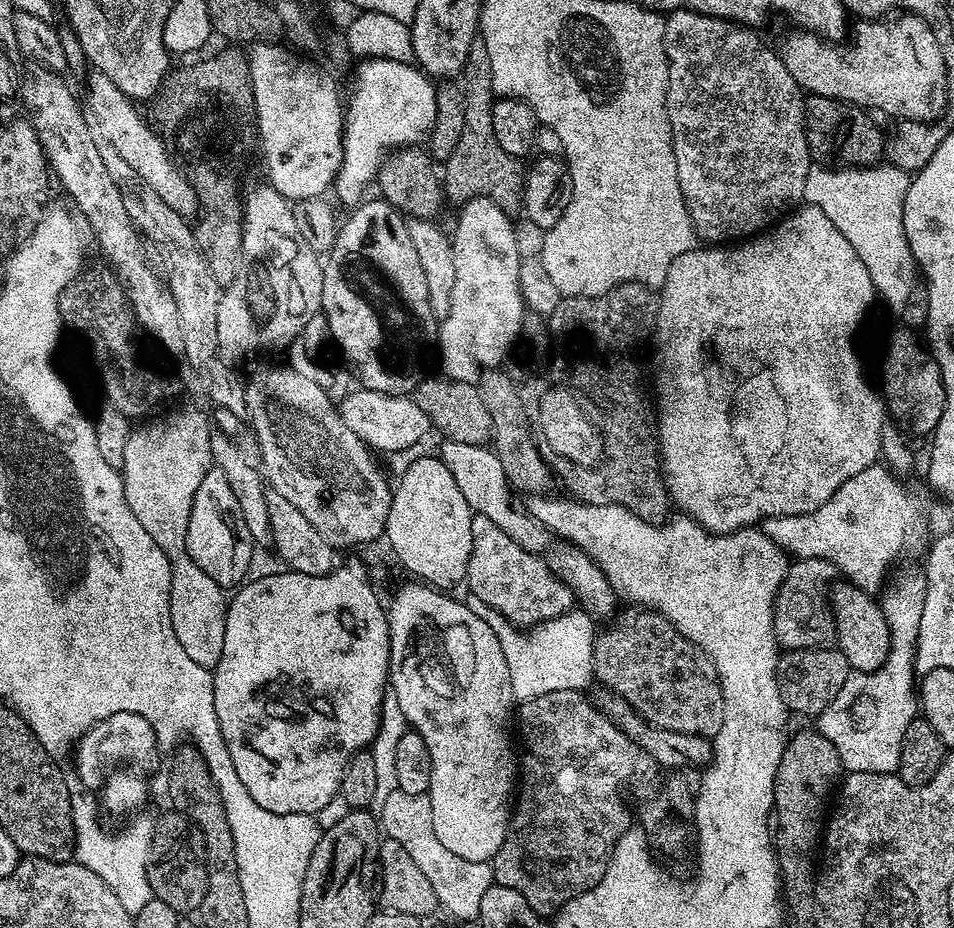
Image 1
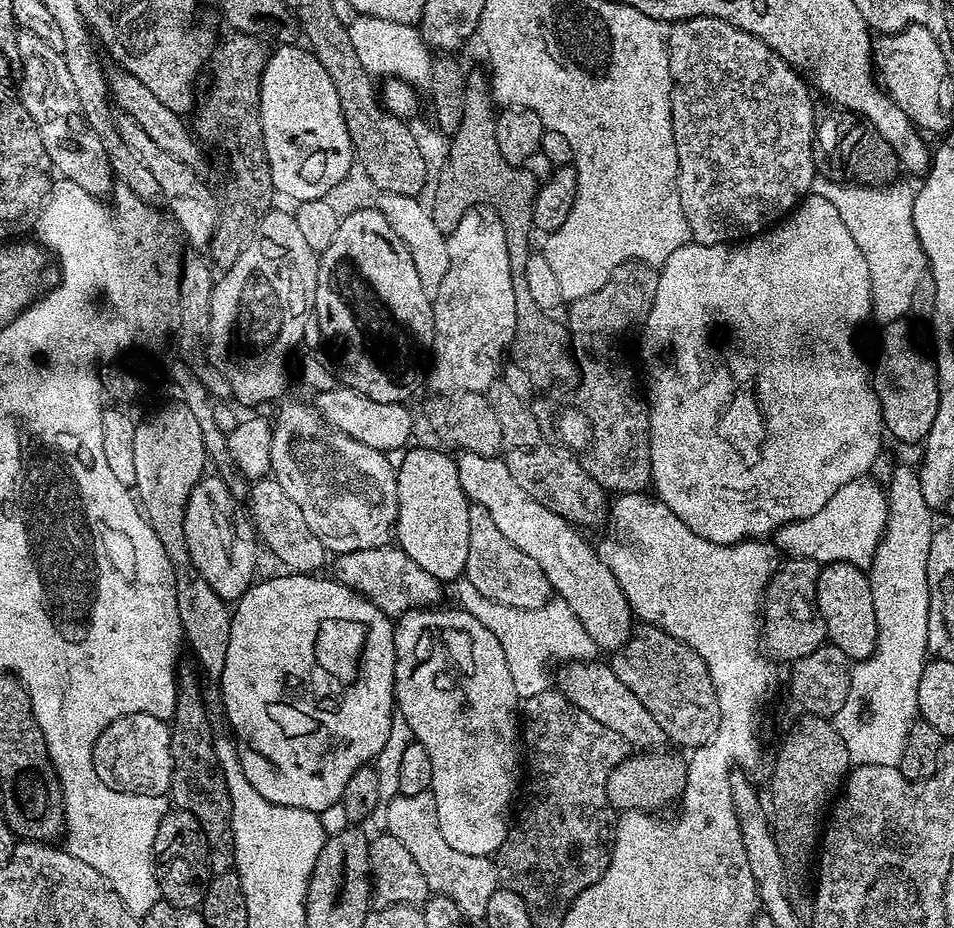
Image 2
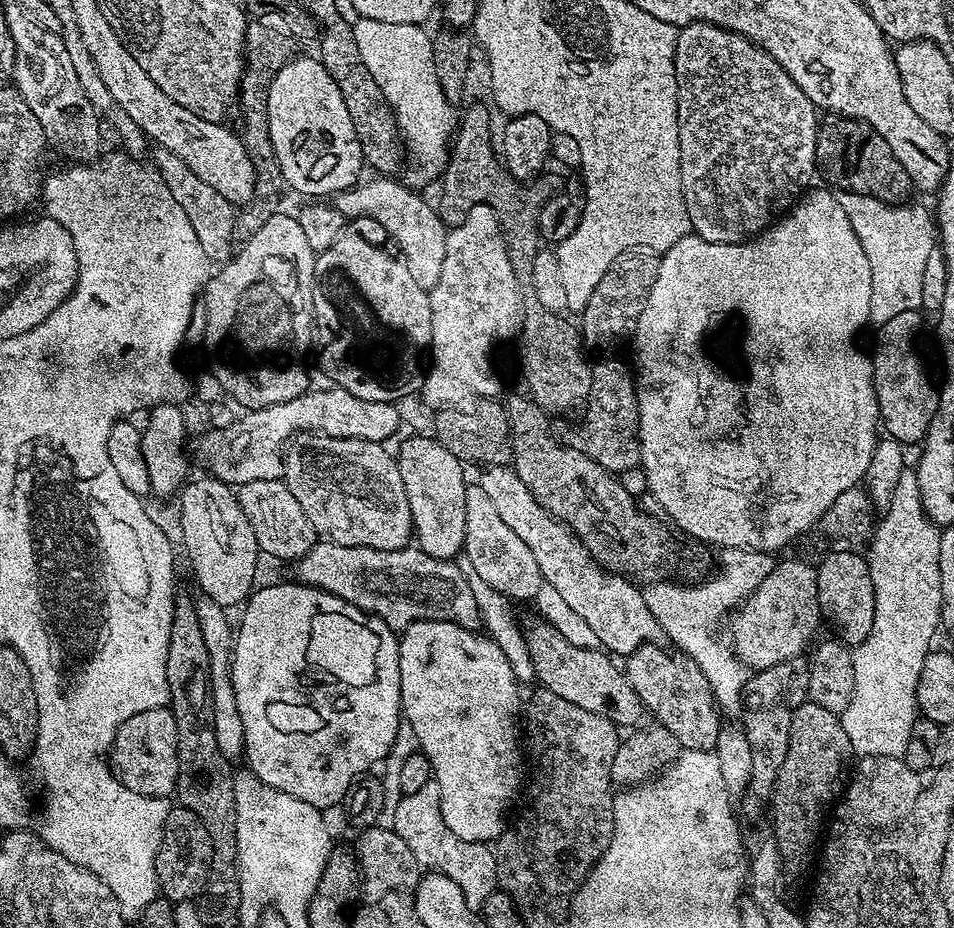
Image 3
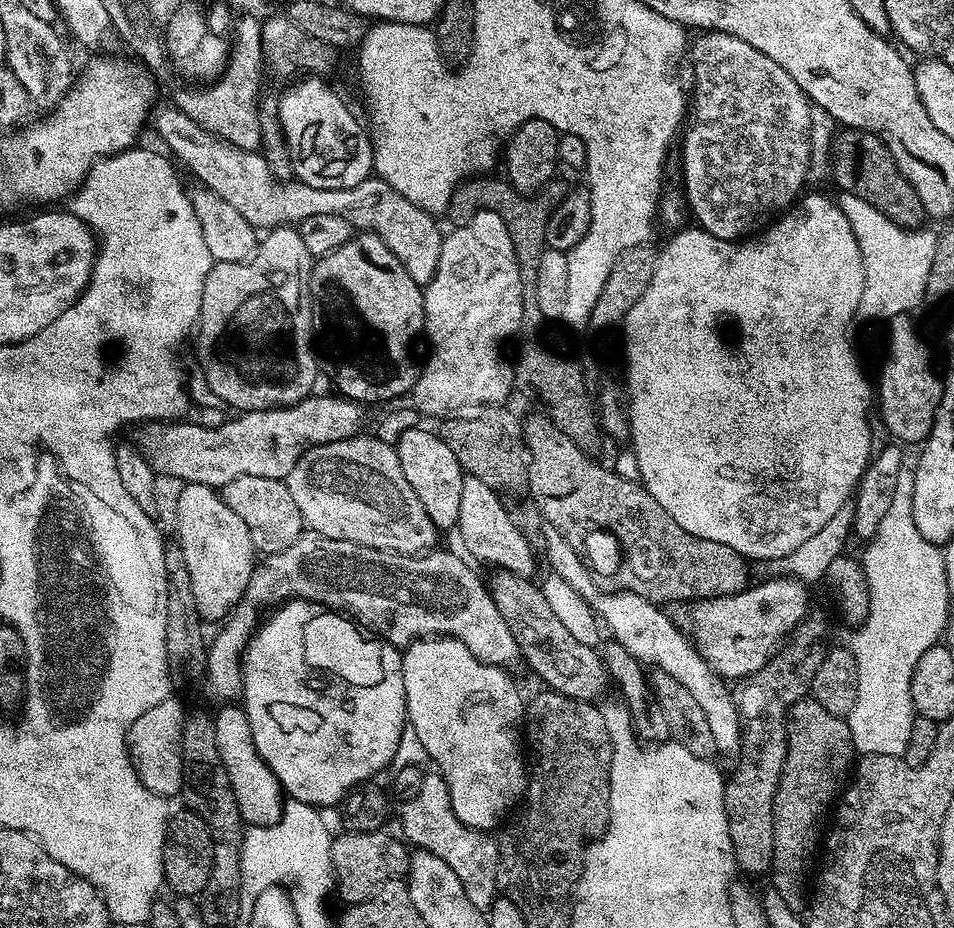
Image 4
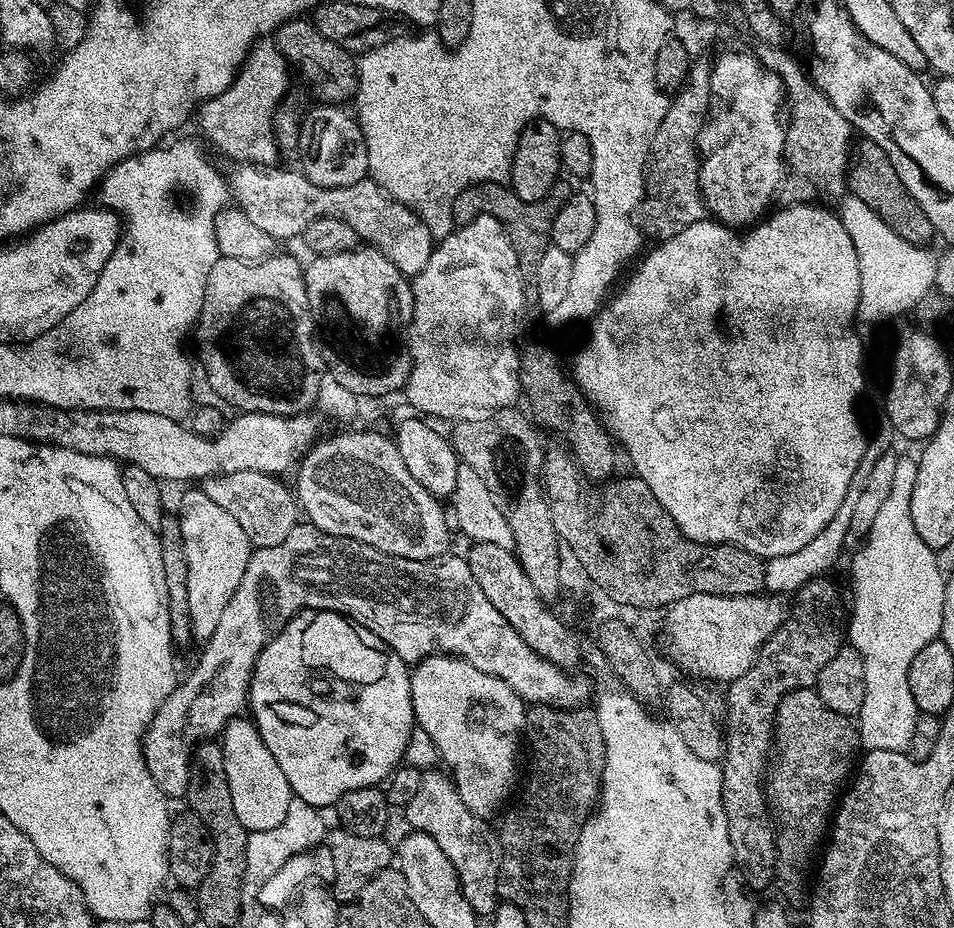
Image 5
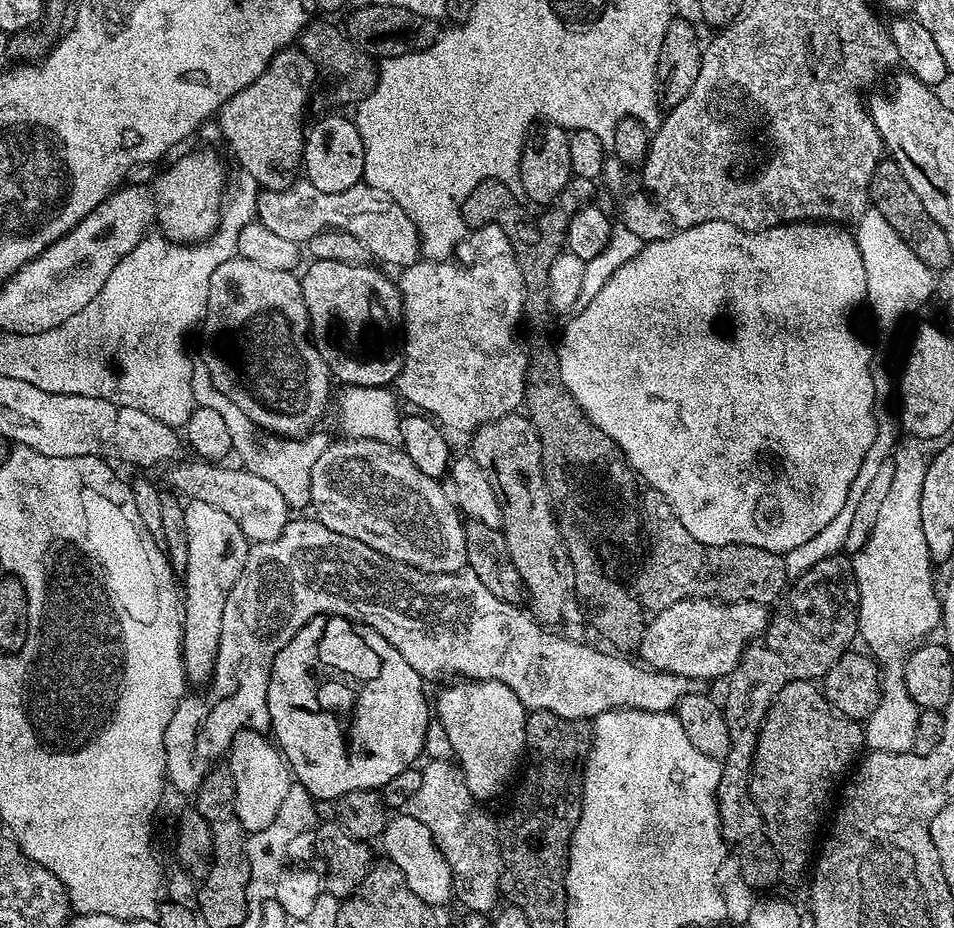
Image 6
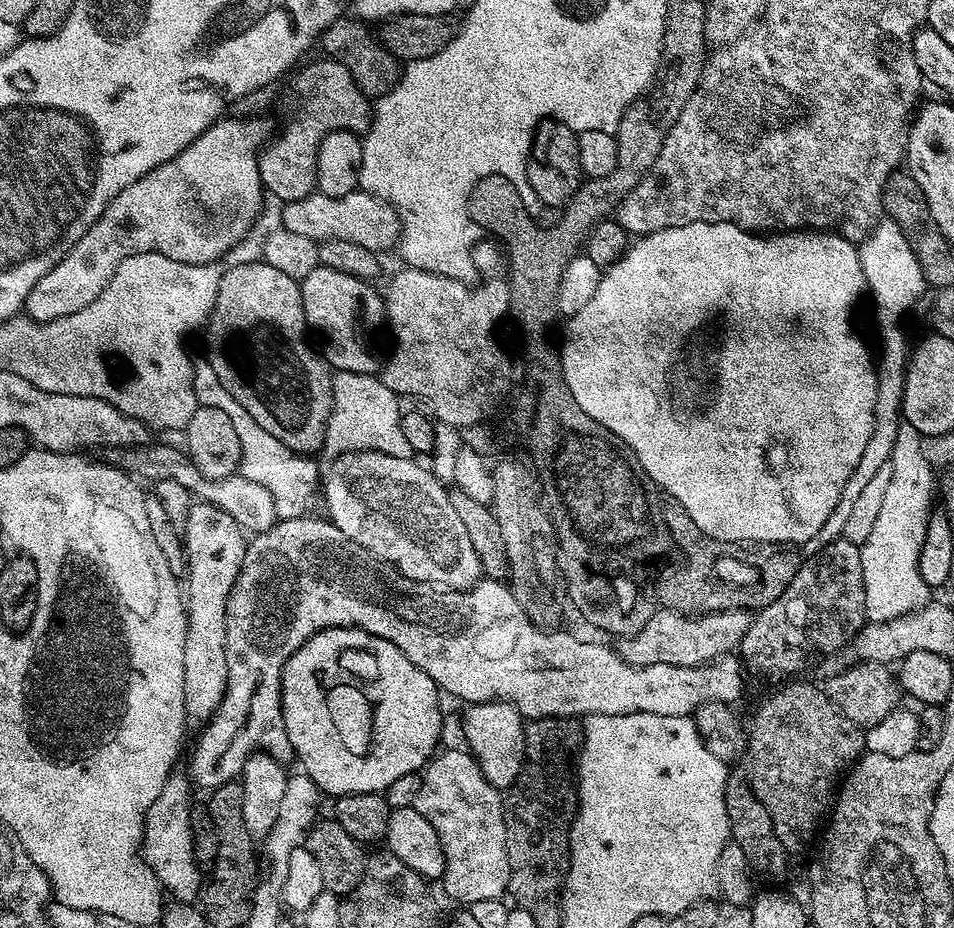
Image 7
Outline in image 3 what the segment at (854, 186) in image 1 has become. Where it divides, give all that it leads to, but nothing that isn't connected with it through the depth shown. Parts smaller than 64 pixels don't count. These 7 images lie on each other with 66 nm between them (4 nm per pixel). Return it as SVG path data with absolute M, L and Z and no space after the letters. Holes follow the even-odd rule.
M840 192L842 210L850 214L854 234L866 250L872 267L869 321L879 326L902 310L917 310L925 303L922 294L922 277L926 275L926 262L934 254L934 216L920 204L883 204L862 194ZM933 244L933 248L932 248Z

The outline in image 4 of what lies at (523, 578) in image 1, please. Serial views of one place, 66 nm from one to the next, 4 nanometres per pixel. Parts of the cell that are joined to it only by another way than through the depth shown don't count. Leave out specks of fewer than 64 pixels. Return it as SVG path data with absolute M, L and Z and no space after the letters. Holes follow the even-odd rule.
M465 475L455 525L458 531L460 530L460 540L465 548L463 551L473 561L481 560L482 563L489 564L489 569L531 577L532 571L536 568L536 556L532 553L532 544L524 537L523 530L512 521L512 516L500 501L500 496L501 493L486 486L482 478Z

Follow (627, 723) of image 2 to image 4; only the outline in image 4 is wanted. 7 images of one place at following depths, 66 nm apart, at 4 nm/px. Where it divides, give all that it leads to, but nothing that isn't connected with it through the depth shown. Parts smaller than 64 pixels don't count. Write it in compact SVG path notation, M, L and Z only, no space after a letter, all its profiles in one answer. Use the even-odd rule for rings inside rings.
M499 570L491 575L492 581L489 579L486 587L492 593L494 606L498 606L498 614L502 614L510 634L514 634L523 663L532 667L533 674L544 683L541 685L575 700L599 701L599 696L610 688L610 677L599 651L591 644L578 642L562 626L554 610L550 610L550 602L546 602L543 587L537 581L535 584L535 579Z

